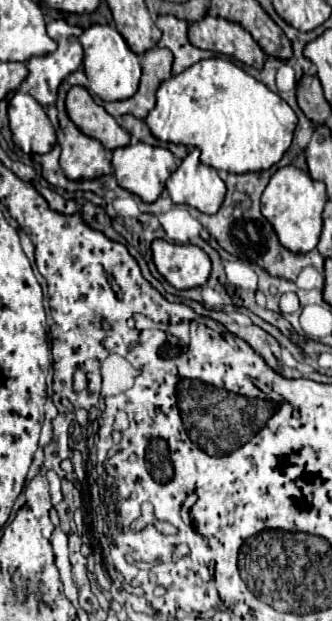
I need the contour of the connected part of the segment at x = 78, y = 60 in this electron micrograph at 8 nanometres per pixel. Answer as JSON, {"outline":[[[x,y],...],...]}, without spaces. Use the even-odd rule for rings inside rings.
{"outline":[[[58,19],[58,21],[50,21],[48,23],[48,35],[58,43],[58,49],[50,55],[44,55],[44,57],[32,57],[26,67],[28,67],[28,77],[26,77],[26,83],[28,83],[28,93],[40,103],[40,105],[54,105],[56,101],[56,93],[58,93],[58,87],[60,83],[74,71],[80,69],[82,65],[82,57],[84,57],[84,51],[82,51],[82,45],[78,41],[82,29],[80,27],[72,27],[68,25],[66,21]]]}

